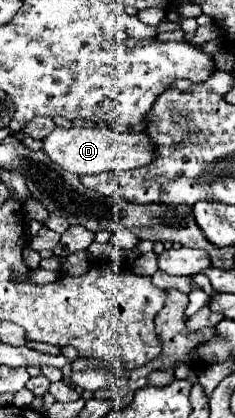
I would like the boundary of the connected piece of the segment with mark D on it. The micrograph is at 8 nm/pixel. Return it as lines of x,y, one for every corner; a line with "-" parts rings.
55,127
47,137
41,139
43,151
49,155
53,163
57,163
63,171
75,175
97,175
105,171
129,171
137,167
145,167
145,163
153,157
153,145
143,133
117,133
109,127

